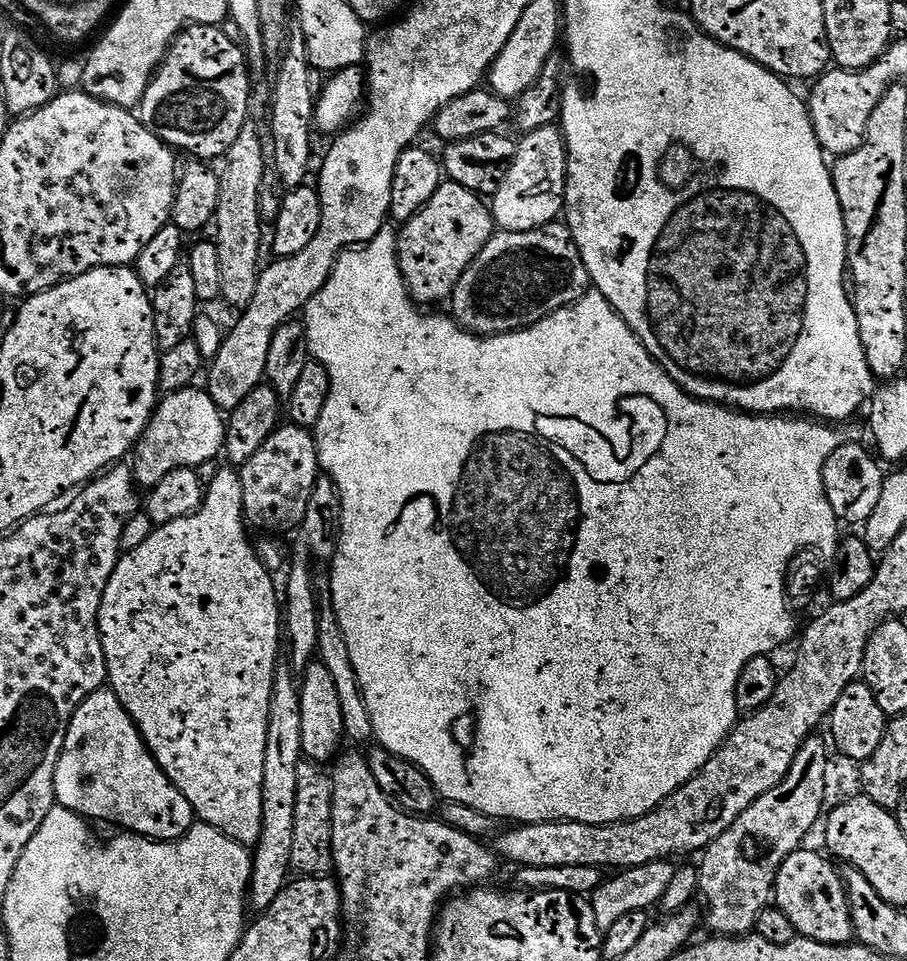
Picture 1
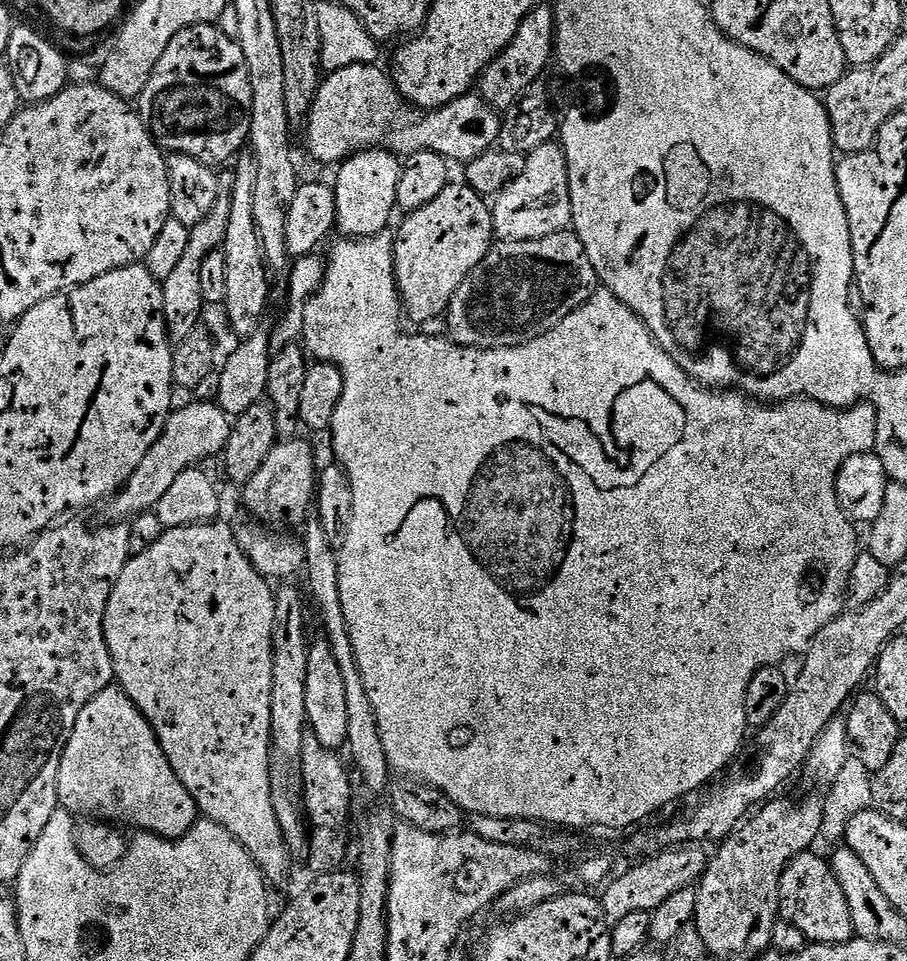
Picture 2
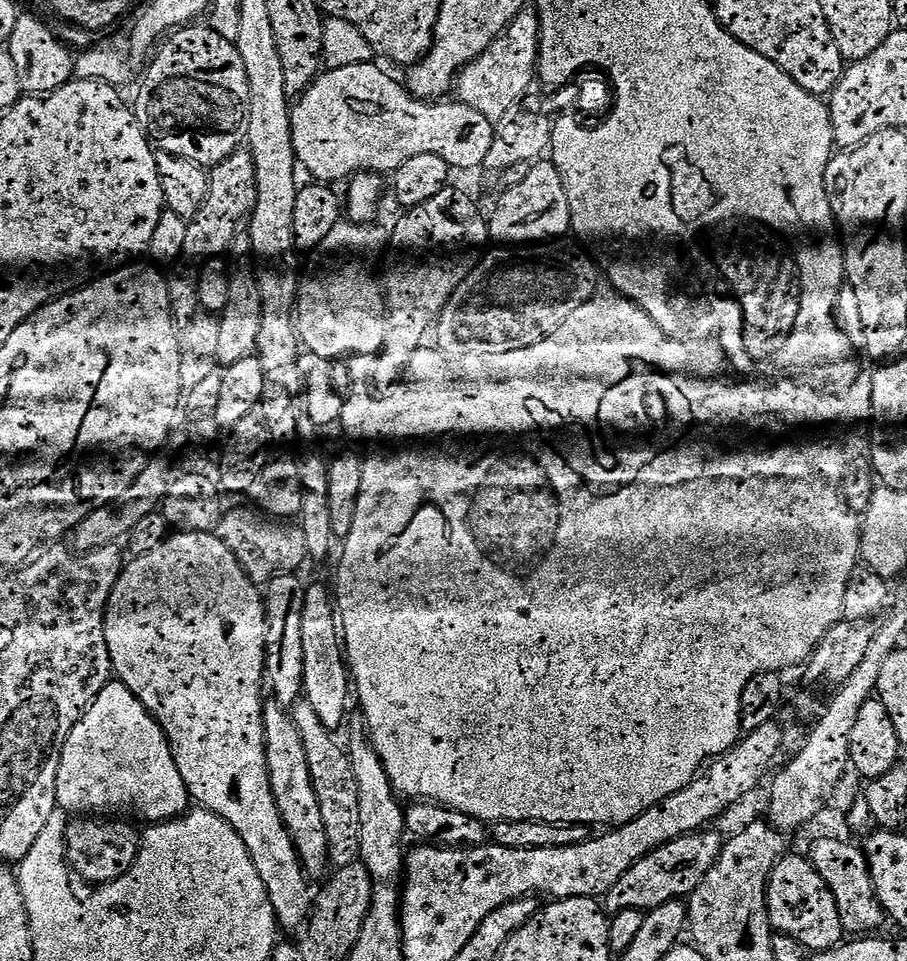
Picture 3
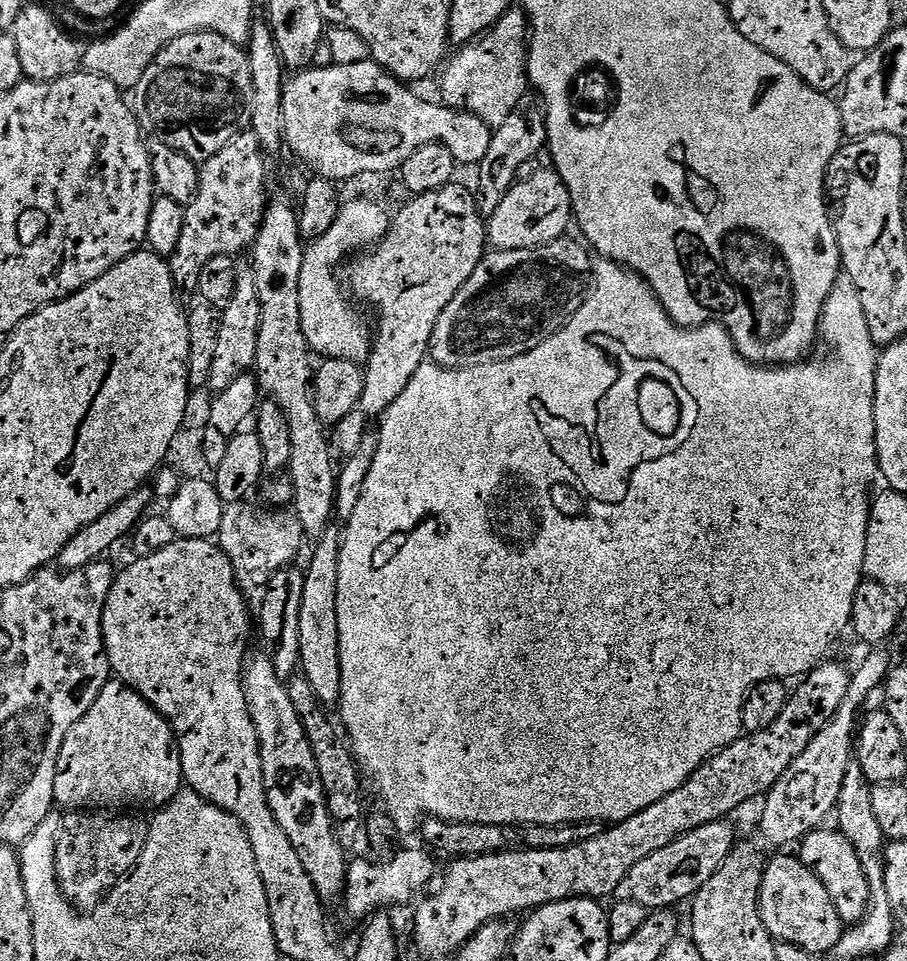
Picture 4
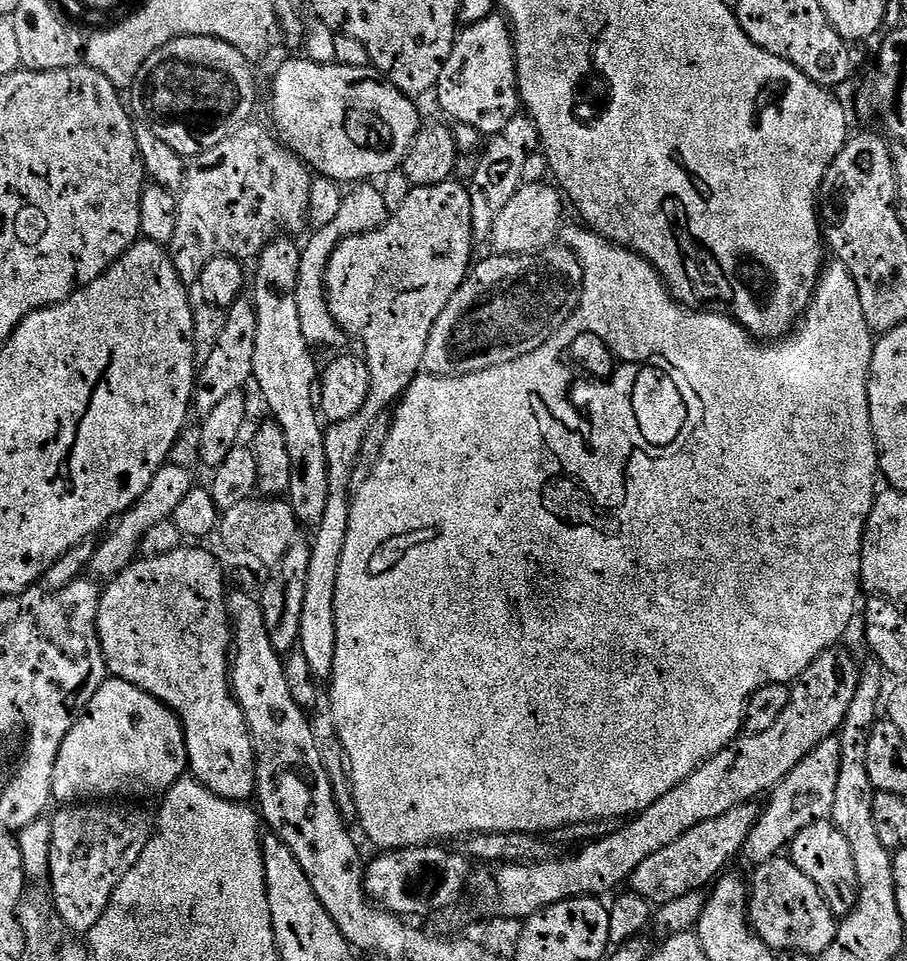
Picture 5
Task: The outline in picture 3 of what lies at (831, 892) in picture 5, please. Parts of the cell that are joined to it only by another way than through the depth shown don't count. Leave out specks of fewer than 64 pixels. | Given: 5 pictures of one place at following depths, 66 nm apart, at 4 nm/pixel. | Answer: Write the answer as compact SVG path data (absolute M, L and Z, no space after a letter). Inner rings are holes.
M824 836L813 842L810 859L834 894L842 926L849 935L872 934L875 933L872 931L885 924L886 913L876 898L876 887L868 873L868 857L864 855L863 847L856 845L855 848L850 841L839 840L836 836Z

